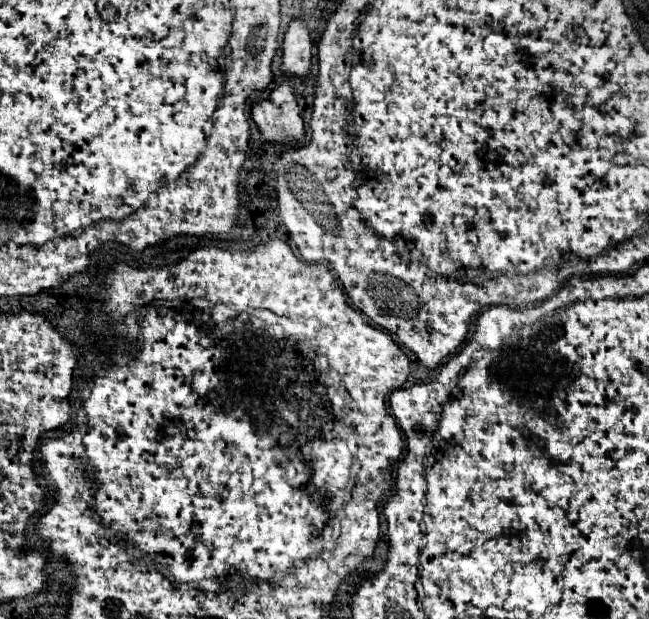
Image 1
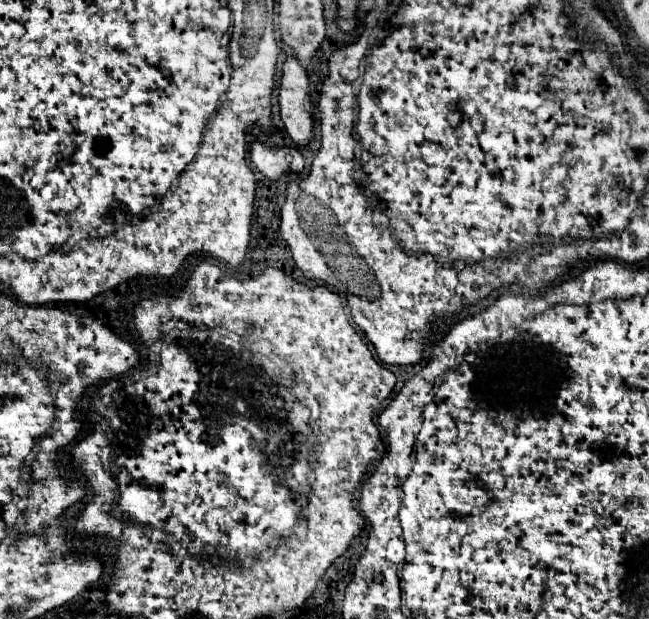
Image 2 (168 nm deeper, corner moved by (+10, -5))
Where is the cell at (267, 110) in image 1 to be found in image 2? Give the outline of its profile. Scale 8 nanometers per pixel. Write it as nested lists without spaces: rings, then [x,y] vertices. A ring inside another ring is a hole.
[[[260,141],[252,143],[252,163],[270,181],[278,181],[288,173],[298,175],[304,171],[304,155],[300,149],[270,147]]]

